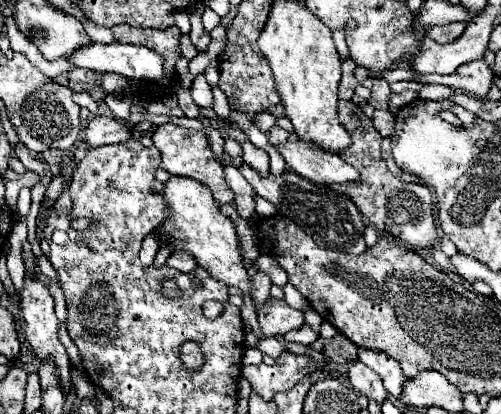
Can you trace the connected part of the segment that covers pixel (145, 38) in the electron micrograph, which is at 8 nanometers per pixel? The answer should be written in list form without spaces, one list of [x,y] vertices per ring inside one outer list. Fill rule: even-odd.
[[[124,24],[112,28],[116,40],[130,42],[130,44],[142,44],[154,52],[158,52],[164,58],[164,68],[166,72],[176,72],[174,64],[180,58],[180,36],[182,32],[178,26],[170,26],[166,30],[146,30],[146,28],[134,28]]]

